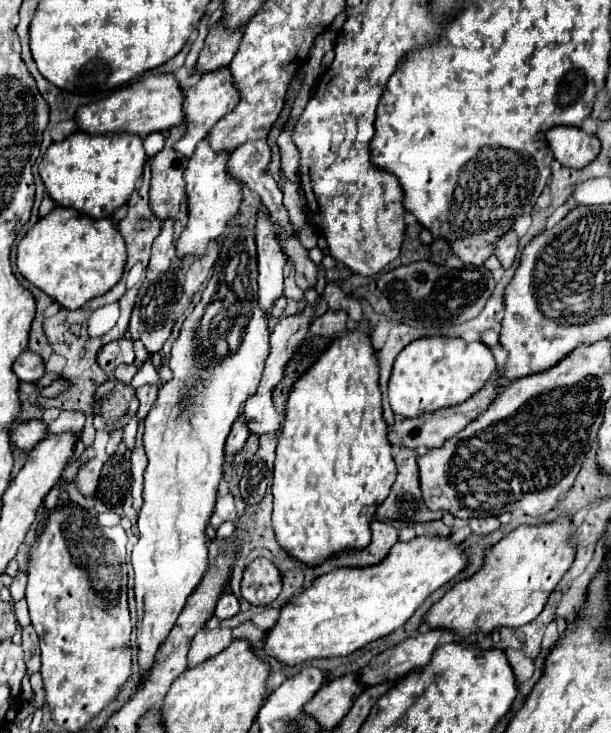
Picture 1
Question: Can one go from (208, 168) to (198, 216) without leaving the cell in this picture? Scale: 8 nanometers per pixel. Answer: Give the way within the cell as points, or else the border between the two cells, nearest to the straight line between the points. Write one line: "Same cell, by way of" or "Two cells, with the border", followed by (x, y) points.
Same cell, by way of (204, 216)

